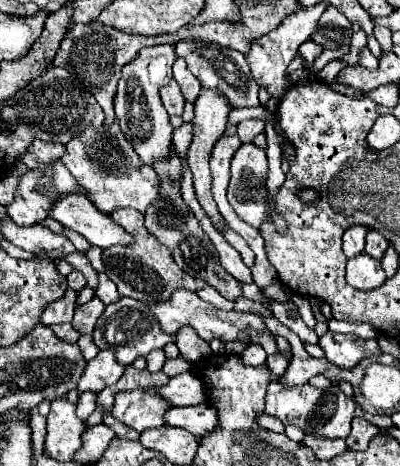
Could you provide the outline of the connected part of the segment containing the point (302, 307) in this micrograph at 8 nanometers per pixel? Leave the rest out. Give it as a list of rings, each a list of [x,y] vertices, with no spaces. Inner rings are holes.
[[[293,294],[293,296],[291,296],[291,300],[297,304],[297,308],[299,308],[299,314],[301,314],[303,322],[307,324],[307,328],[315,328],[317,320],[315,320],[315,316],[313,316],[313,310],[311,310],[311,304],[309,304],[309,300],[307,300],[305,296],[297,296],[297,294]]]

